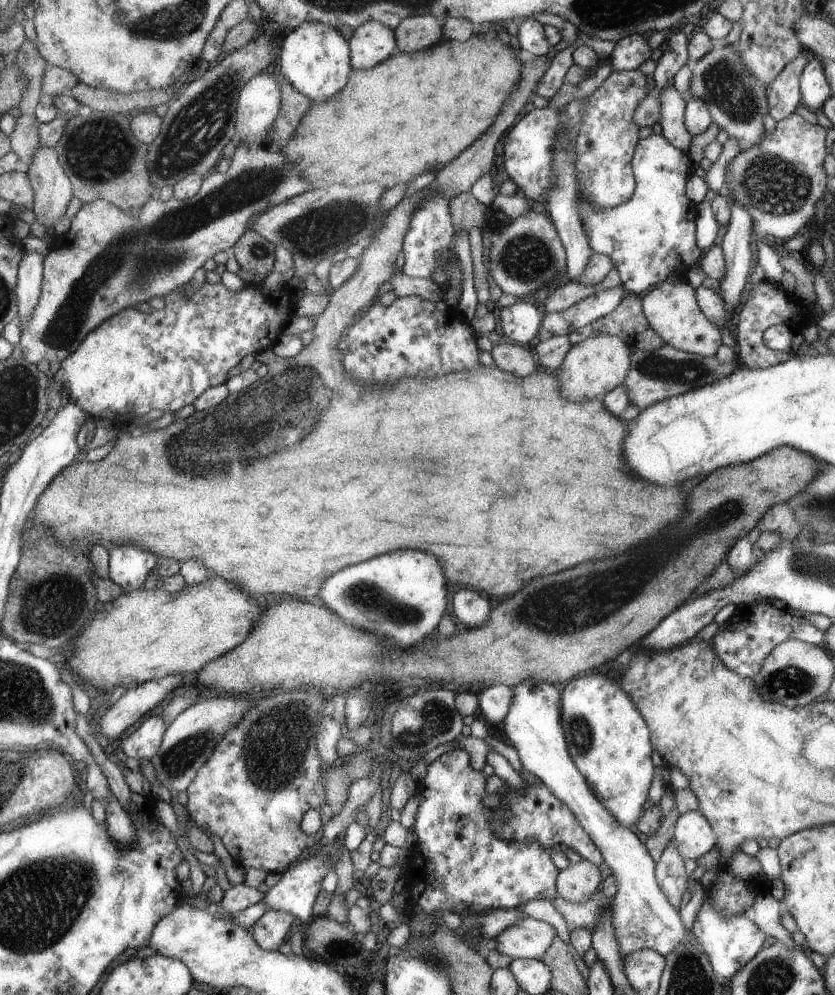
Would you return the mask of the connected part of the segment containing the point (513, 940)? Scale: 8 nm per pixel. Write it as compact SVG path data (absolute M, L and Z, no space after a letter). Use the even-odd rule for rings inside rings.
M522 915L495 938L495 950L513 959L540 959L556 935L551 924Z

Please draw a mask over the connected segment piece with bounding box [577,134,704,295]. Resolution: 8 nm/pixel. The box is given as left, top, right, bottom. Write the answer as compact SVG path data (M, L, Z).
M651 135L639 139L632 156L632 173L636 186L632 196L615 207L593 207L588 201L578 198L578 210L589 238L590 246L595 253L608 255L619 270L622 285L628 293L644 294L655 285L663 283L671 273L685 275L698 260L704 251L696 244L696 204L688 200L686 183L690 176L689 153L682 152L662 135Z

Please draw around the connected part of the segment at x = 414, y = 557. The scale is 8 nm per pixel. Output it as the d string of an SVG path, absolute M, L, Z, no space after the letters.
M396 550L336 572L332 580L326 580L318 596L327 609L355 629L390 636L394 644L414 646L438 630L446 610L446 592L446 578L434 554L422 550Z

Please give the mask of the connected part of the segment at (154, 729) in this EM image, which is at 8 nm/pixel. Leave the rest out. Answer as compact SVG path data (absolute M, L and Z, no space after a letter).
M161 714L146 718L137 730L122 741L123 752L127 757L150 760L158 752L167 726Z

